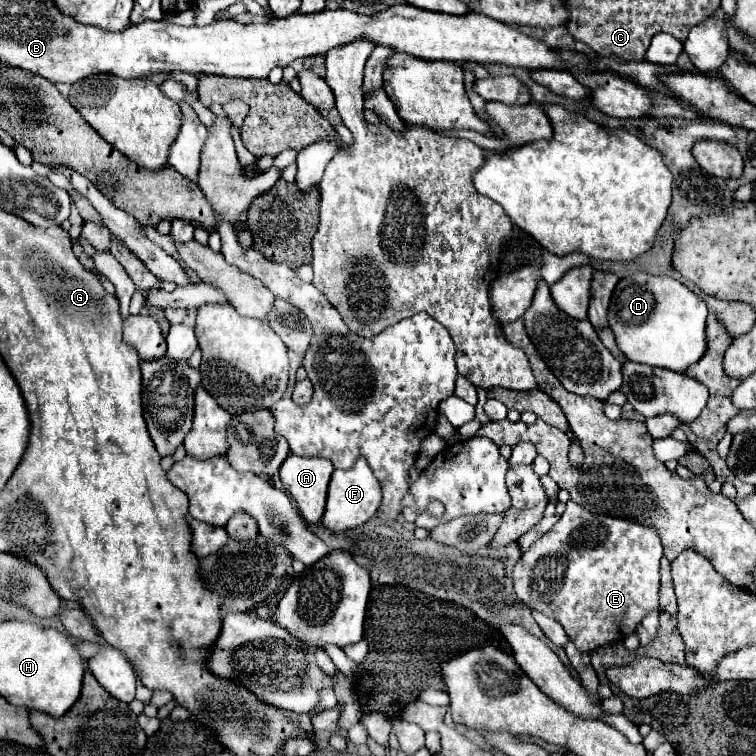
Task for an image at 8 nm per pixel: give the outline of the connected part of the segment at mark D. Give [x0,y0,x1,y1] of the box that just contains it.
[608,272,706,372]

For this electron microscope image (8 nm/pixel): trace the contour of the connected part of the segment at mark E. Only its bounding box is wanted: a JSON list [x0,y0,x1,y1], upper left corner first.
[512,502,662,654]

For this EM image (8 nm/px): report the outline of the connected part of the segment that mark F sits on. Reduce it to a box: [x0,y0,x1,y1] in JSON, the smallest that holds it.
[320,458,382,532]

